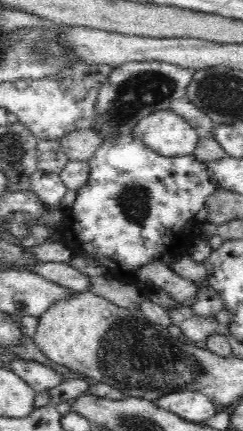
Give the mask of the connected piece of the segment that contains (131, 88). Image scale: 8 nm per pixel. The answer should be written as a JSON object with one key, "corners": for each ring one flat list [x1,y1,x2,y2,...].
{"corners":[[130,61,109,73,109,81,97,95,96,125,92,128,104,141,132,135,137,123,151,113,169,110,171,103,187,96,187,88,196,71,162,61]]}

